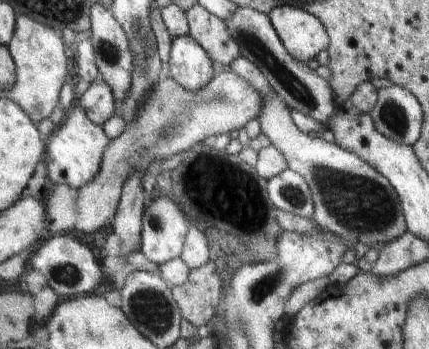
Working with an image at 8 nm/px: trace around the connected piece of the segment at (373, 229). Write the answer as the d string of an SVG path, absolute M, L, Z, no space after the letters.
M242 56L237 57L230 64L230 67L232 72L245 79L263 98L261 110L256 117L260 121L261 133L264 133L271 141L271 145L274 145L278 151L285 155L288 169L299 173L308 182L315 207L313 220L318 226L342 237L351 244L356 256L356 261L353 264L357 268L358 261L364 257L364 253L368 249L394 241L409 231L399 195L388 179L370 167L368 163L362 161L354 152L346 151L335 143L326 142L321 136L318 138L310 137L309 134L302 133L292 121L291 109L279 98L275 89L268 83L256 65L250 63L248 59Z

